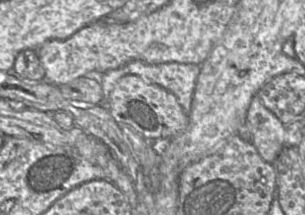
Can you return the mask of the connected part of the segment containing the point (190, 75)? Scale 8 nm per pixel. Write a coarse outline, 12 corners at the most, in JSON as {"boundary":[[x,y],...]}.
{"boundary":[[133,60],[101,75],[108,109],[117,81],[135,75],[174,94],[188,115],[199,73],[195,64]]}

